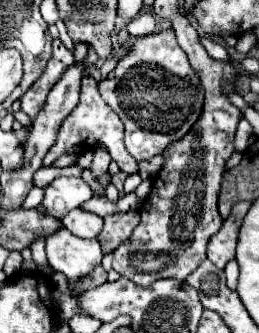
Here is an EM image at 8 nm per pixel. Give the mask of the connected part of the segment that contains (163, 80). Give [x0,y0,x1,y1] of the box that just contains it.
[99,28,203,162]

